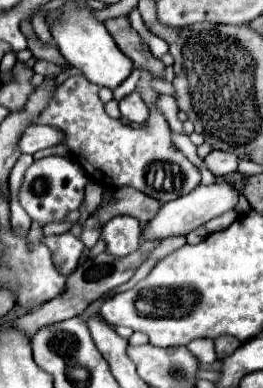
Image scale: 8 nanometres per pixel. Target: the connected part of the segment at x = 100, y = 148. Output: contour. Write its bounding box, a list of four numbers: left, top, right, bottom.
[32,67,200,202]

